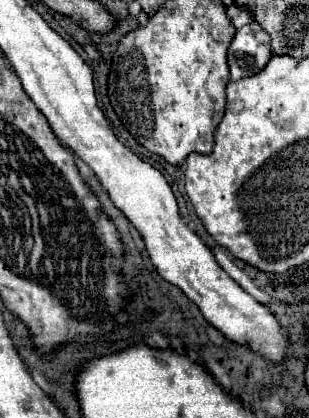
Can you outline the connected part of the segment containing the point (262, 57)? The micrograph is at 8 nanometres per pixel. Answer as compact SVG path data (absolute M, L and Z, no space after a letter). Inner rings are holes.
M247 24L237 30L231 46L229 46L229 70L231 80L241 80L245 76L253 76L265 68L271 52L271 38L269 34L257 24Z

